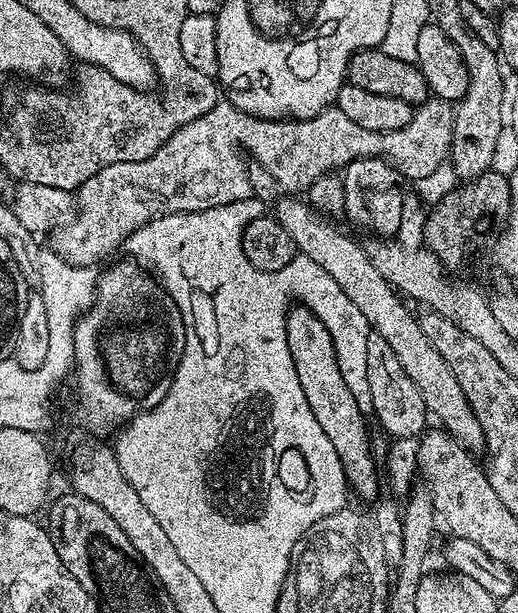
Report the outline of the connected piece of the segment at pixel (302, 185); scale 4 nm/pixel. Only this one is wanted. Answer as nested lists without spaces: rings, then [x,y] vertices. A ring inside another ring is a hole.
[[[432,97],[429,98],[427,103],[421,103],[415,110],[413,110],[410,125],[402,125],[402,129],[394,129],[393,131],[375,131],[374,129],[362,129],[362,125],[357,125],[355,121],[350,121],[350,117],[346,117],[346,113],[342,113],[338,109],[323,111],[309,119],[259,119],[250,113],[242,113],[242,109],[238,109],[233,103],[218,101],[210,113],[206,113],[202,117],[198,117],[194,121],[190,121],[186,125],[182,125],[177,129],[175,133],[164,142],[162,149],[158,149],[158,153],[146,157],[146,161],[122,161],[121,163],[111,163],[110,165],[106,165],[102,169],[95,171],[85,183],[80,187],[77,187],[74,194],[75,202],[78,204],[78,210],[68,222],[51,230],[51,250],[57,251],[67,263],[73,263],[75,267],[93,268],[97,265],[96,263],[102,262],[107,255],[114,254],[119,247],[121,250],[135,231],[142,225],[146,225],[150,220],[157,219],[159,215],[173,215],[174,213],[182,213],[183,211],[214,209],[218,205],[230,205],[234,201],[253,198],[252,175],[248,172],[248,163],[244,160],[244,151],[254,162],[256,162],[257,169],[260,170],[274,186],[281,187],[281,189],[284,190],[281,192],[284,193],[307,192],[308,187],[314,185],[314,181],[318,181],[318,177],[343,172],[344,168],[349,167],[349,165],[356,159],[387,159],[388,164],[405,180],[409,179],[408,181],[415,181],[421,179],[422,177],[426,177],[429,173],[434,173],[434,169],[443,166],[446,158],[449,156],[450,146],[452,144],[452,113],[453,108],[449,106],[445,100]]]

